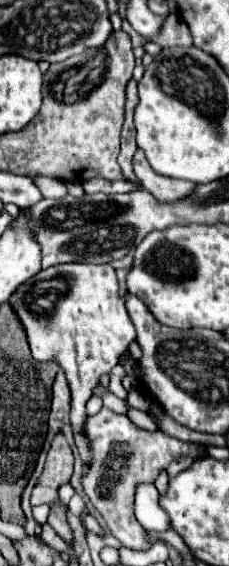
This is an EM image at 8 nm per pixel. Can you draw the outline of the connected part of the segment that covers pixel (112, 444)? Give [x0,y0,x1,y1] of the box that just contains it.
[81,406,205,550]

